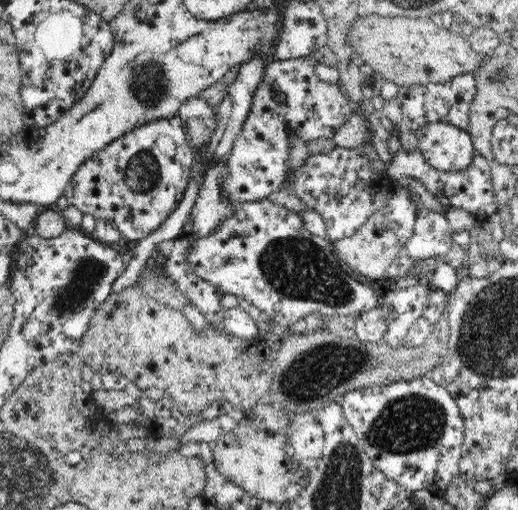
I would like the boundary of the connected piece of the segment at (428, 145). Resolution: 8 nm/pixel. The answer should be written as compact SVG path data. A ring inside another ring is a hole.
M444 122L427 123L415 132L422 157L440 172L466 171L476 153L466 130Z

